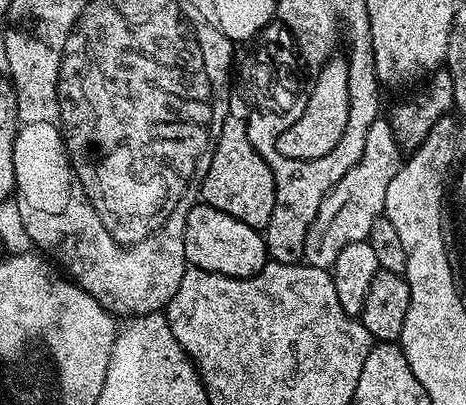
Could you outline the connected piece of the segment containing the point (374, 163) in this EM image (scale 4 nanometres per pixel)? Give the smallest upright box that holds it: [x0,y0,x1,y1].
[301,117,403,268]

